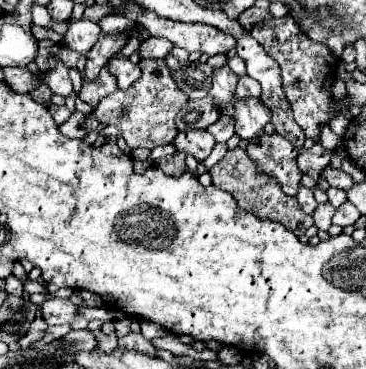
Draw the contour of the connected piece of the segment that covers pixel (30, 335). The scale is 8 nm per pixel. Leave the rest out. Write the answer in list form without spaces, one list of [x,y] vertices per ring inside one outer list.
[[[36,315],[36,319],[32,321],[32,325],[30,325],[28,333],[18,341],[18,343],[20,343],[20,347],[22,347],[22,349],[26,349],[30,343],[34,343],[34,341],[42,339],[42,337],[44,337],[46,327],[48,327],[48,325],[46,325],[46,321],[42,321],[42,317],[38,317],[38,315]]]

